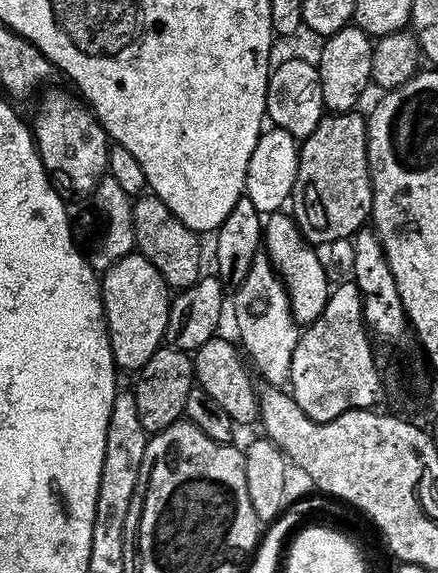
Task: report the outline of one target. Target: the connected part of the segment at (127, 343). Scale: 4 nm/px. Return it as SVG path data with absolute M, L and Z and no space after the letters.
M135 253L126 259L121 259L111 271L105 272L101 284L102 304L106 306L106 325L110 328L110 344L112 345L115 364L123 372L138 370L141 372L150 366L152 357L156 357L156 353L161 351L167 342L172 302L171 288L164 276L141 253Z

